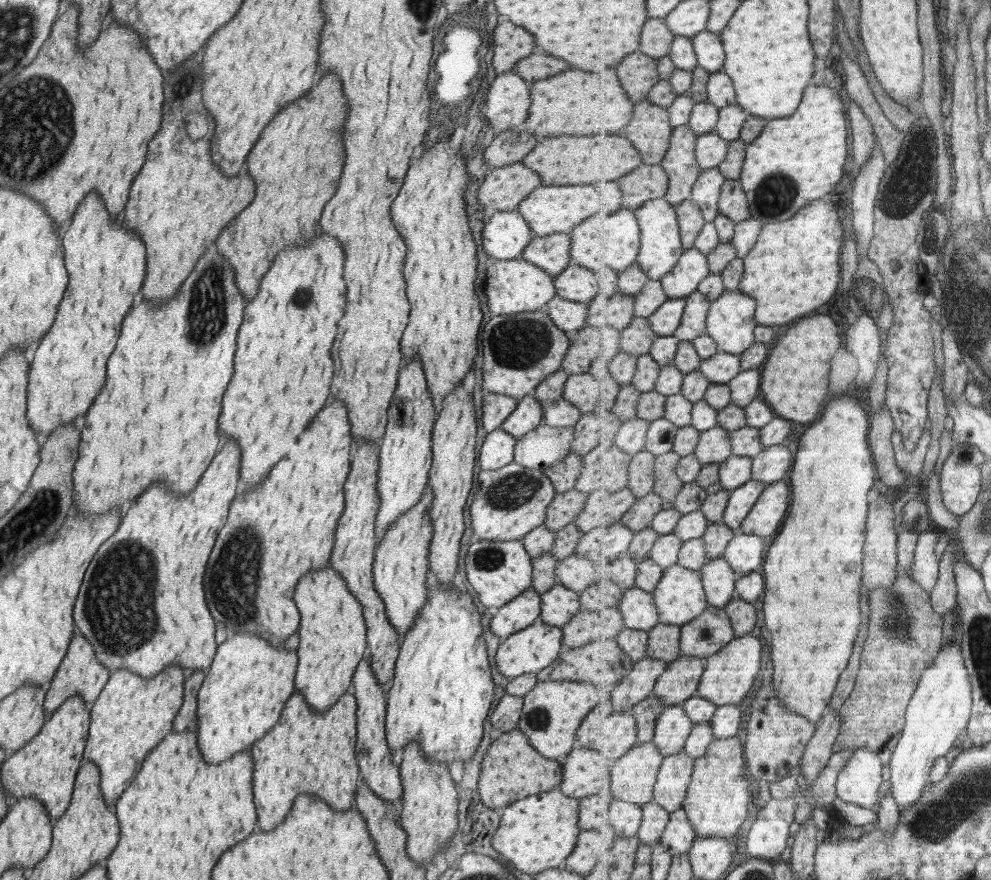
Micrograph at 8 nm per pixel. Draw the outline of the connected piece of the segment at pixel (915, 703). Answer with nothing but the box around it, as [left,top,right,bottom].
[890,645,975,810]

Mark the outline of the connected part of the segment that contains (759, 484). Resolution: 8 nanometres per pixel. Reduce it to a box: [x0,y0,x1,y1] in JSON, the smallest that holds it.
[724,479,771,531]

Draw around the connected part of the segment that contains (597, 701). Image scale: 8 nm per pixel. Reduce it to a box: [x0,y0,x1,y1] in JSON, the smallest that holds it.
[518,681,613,758]

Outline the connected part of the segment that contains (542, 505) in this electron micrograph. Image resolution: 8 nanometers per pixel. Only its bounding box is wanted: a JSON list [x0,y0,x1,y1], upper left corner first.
[470,461,555,541]

